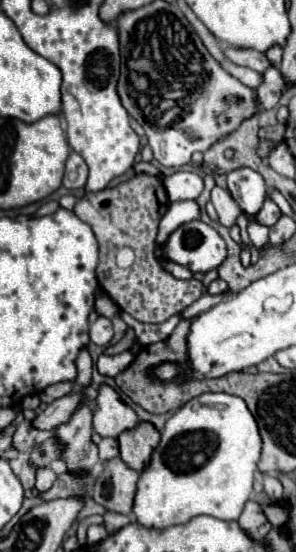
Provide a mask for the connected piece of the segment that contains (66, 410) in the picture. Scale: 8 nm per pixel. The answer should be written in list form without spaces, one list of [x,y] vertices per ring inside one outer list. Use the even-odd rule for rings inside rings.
[[[72,392],[72,394],[64,396],[64,398],[54,400],[42,412],[38,412],[38,416],[32,420],[32,428],[54,430],[56,426],[60,426],[60,424],[70,420],[72,412],[78,408],[80,402],[84,402],[84,394],[82,392]]]

